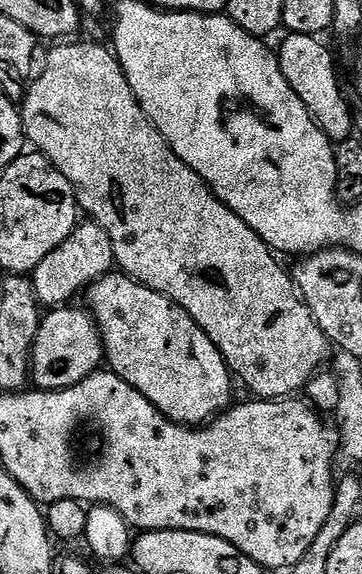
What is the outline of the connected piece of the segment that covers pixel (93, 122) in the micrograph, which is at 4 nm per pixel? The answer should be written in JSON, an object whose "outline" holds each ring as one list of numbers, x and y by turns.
{"outline":[[61,42,50,47,53,49,50,50,49,57,45,60,45,69,42,70,41,77,39,77,39,72,36,79,32,81,34,84,28,85,25,100,19,106,21,125,25,131,26,141,41,155,46,156,57,167,59,174,63,174,63,178,67,178,67,182,71,182,73,191,77,193,80,211,84,215,86,212,89,215,86,217,92,223,103,226,103,230,107,230,107,238,111,238,116,267,125,275,130,276,131,279,137,280,151,290,163,293,167,298,174,300,183,310,187,310,187,314,191,314,191,318,204,330,207,338,211,338,211,342,219,350,221,357,225,359,230,373,238,381,241,379,253,391,254,397,272,400,274,398,289,398,300,393,306,382,309,381,309,377,324,365,321,363,328,358,331,345,323,334,323,330,319,330,311,310,302,300,292,275,286,269,285,272,281,269,280,262,282,263,282,261,278,259,272,248,267,247,261,241,259,234,255,234,255,230,251,230,251,226,247,226,247,222,243,222,243,218,239,218,233,213,209,189,203,182,203,178,199,178,199,174,195,174,195,170,191,170,191,166,184,164,173,153,171,146,162,138,159,130,155,130,155,126,149,121,147,114,143,114,116,55,106,45,105,49,101,44,69,43,73,42]]}

